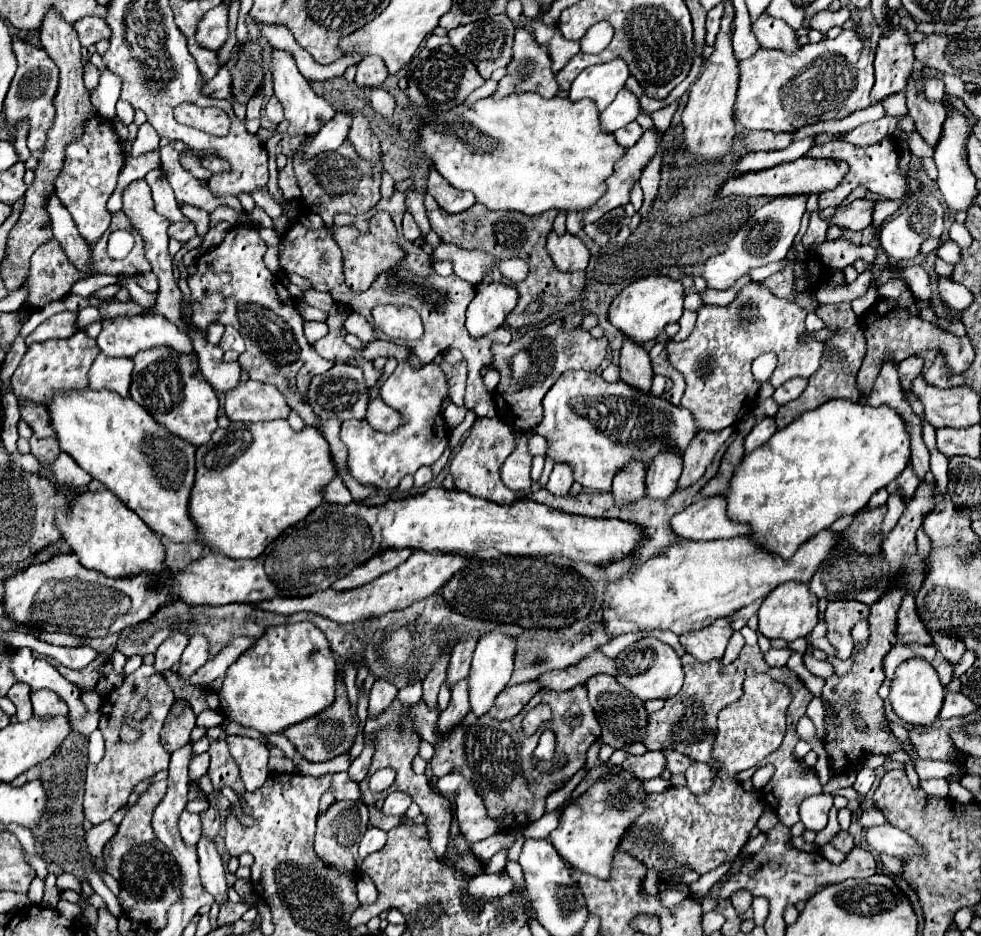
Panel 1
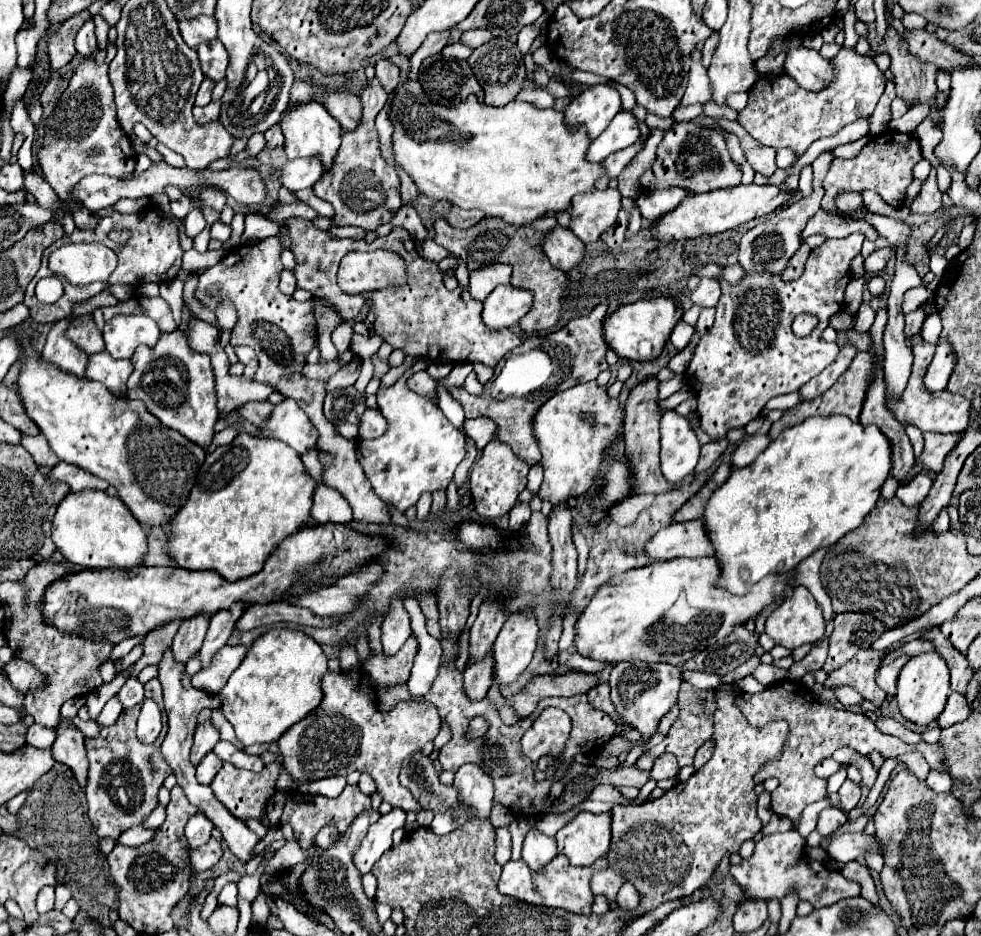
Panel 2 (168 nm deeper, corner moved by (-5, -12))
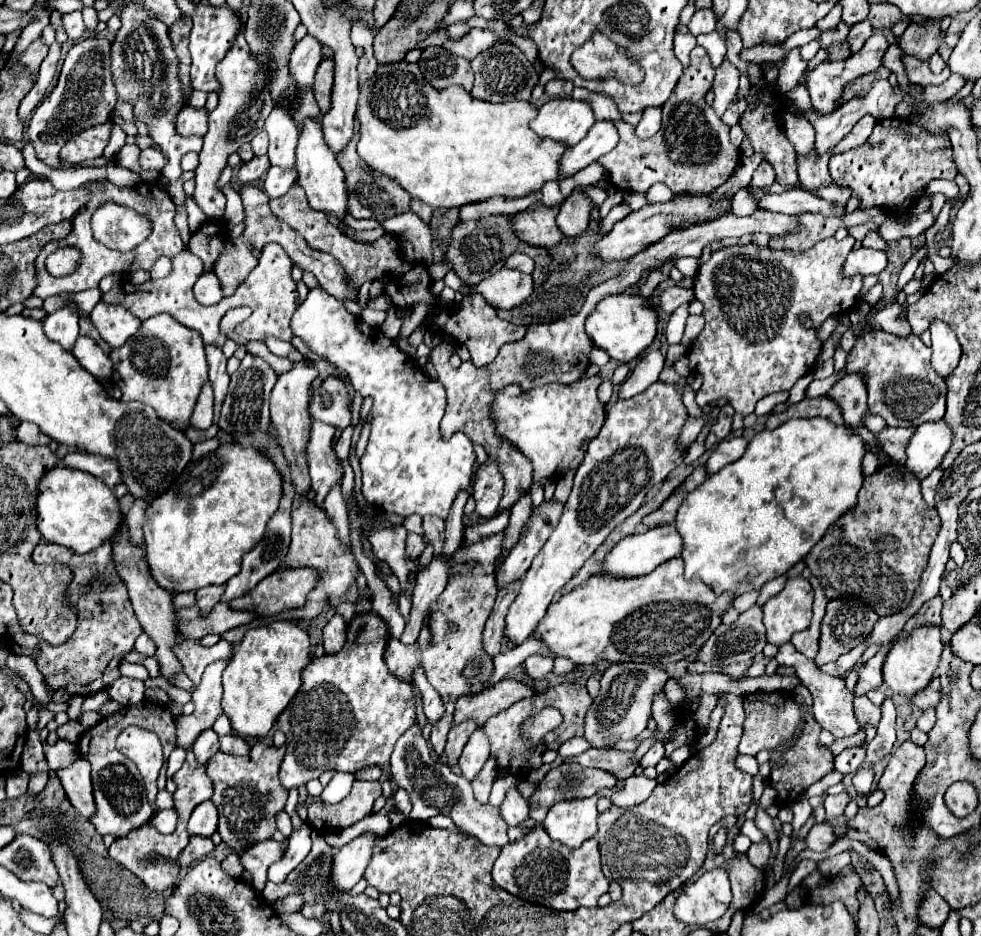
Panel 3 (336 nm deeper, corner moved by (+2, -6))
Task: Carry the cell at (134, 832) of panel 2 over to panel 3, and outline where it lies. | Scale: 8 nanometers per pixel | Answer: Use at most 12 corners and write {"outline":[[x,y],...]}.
{"outline":[[160,810],[150,820],[158,832],[172,834],[176,810]]}

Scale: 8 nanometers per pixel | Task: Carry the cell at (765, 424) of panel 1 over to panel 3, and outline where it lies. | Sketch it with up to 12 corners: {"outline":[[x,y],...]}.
{"outline":[[744,436],[722,440],[706,460],[712,476],[738,460],[748,446]]}

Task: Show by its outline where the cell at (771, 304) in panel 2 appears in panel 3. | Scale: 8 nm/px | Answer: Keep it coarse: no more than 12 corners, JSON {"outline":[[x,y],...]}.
{"outline":[[754,242],[698,268],[700,408],[752,414],[814,368],[806,316],[858,304],[854,242]]}

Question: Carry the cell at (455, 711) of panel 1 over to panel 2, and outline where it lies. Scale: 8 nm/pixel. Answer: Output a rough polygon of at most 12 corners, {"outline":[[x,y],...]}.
{"outline":[[493,660],[465,668],[463,688],[471,702],[483,700],[493,684]]}

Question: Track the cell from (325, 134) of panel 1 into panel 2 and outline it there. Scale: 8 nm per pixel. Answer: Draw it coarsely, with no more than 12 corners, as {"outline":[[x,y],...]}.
{"outline":[[289,160],[281,184],[311,188],[323,174],[319,160]]}

